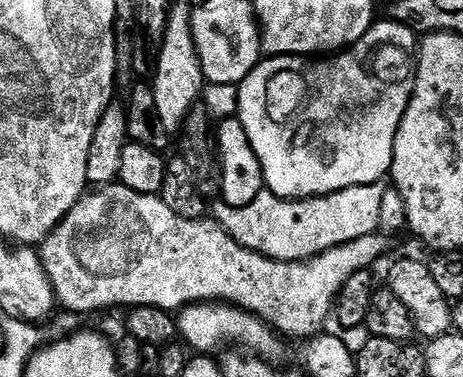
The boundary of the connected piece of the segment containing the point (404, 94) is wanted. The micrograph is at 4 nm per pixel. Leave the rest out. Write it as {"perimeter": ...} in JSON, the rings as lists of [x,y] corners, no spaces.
{"perimeter":[[[377,20],[356,44],[324,60],[279,54],[258,62],[239,83],[237,114],[255,156],[259,156],[268,193],[300,200],[381,182],[393,168],[395,136],[413,95],[418,53],[419,38],[414,30],[392,20]]]}

